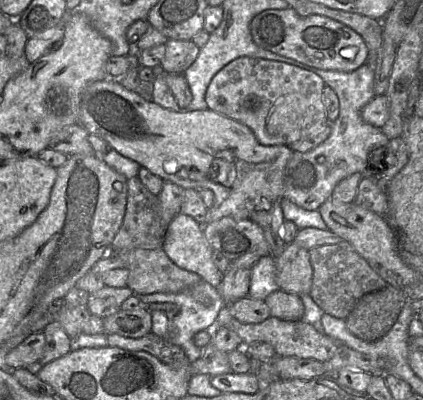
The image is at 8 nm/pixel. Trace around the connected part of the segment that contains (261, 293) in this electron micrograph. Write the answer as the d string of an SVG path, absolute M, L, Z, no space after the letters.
M271 255L262 256L251 268L248 296L252 299L265 300L268 295L279 289L275 258Z

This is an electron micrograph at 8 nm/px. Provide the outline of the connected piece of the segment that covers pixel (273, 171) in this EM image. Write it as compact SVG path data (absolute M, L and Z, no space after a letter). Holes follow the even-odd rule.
M106 78L90 84L82 93L78 124L89 134L104 139L112 149L136 161L141 167L159 176L163 181L173 182L183 189L211 190L214 193L214 205L208 211L208 222L227 216L235 219L248 219L253 212L268 210L275 202L284 198L284 170L294 153L290 146L260 144L247 125L213 110L173 111L166 109L126 89L117 80ZM225 166L235 171L235 178L230 185L226 185L228 180L223 178L221 167Z

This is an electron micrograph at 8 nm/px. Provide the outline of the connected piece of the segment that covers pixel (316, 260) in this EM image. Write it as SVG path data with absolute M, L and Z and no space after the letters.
M346 241L317 246L308 252L313 268L309 296L324 313L333 317L345 319L364 294L388 286L386 281Z

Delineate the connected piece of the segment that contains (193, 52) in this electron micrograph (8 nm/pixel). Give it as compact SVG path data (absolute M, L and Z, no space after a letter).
M169 39L161 67L167 74L183 74L196 60L200 48L192 40Z

